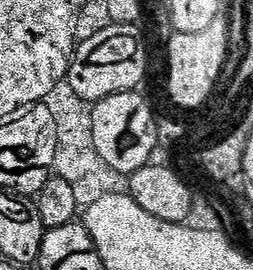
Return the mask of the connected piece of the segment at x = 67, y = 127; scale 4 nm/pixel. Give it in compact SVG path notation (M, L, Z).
M68 82L59 83L52 90L46 100L50 113L54 116L54 125L58 125L58 149L56 150L55 174L70 189L74 189L74 197L81 208L86 209L96 200L96 174L102 171L102 164L98 157L98 149L94 149L94 133L92 132L92 107L74 89L70 89Z

